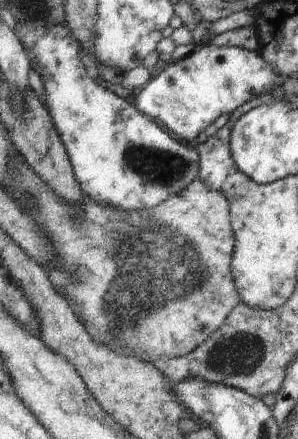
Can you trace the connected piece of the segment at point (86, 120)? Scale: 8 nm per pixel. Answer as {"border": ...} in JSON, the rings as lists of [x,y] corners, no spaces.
{"border":[[[23,23],[17,25],[17,41],[23,49],[31,49],[39,67],[43,69],[41,81],[45,89],[47,111],[53,121],[53,129],[65,149],[73,177],[81,193],[91,199],[91,203],[103,209],[115,209],[121,213],[135,213],[153,209],[173,195],[181,195],[193,181],[199,179],[199,155],[193,145],[183,145],[165,131],[159,123],[137,113],[129,99],[121,99],[107,89],[95,85],[81,67],[77,59],[77,41],[67,27],[53,27],[43,23]]]}

